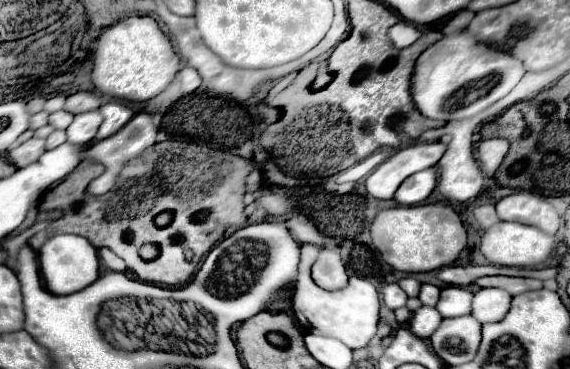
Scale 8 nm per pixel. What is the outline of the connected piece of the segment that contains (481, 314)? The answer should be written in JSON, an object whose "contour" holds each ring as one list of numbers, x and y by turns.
{"contour":[[479,289,473,297,473,311,471,315,479,323,493,323,501,321,511,307,511,295,505,289]]}

